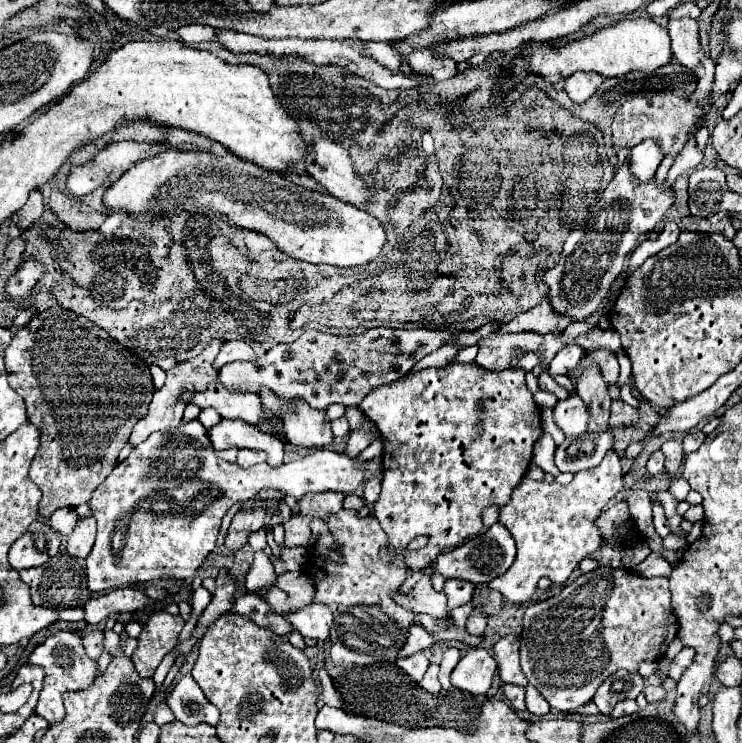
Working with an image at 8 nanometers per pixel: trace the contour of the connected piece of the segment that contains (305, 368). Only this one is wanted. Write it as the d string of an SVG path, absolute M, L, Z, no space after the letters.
M315 329L305 331L293 343L273 345L267 353L239 363L227 363L219 371L219 381L227 387L257 393L263 385L283 399L301 397L315 409L327 409L331 403L359 405L363 397L385 383L407 375L419 359L443 345L455 345L457 337L449 331L431 329L367 329L363 335L337 337Z

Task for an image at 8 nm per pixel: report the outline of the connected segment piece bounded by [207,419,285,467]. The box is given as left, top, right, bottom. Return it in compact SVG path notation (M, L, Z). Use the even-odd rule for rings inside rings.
M221 419L215 427L207 429L207 435L217 451L221 449L259 449L267 453L267 463L277 467L283 463L285 445L273 435L261 433L257 427L249 427L249 423L241 423L241 419Z

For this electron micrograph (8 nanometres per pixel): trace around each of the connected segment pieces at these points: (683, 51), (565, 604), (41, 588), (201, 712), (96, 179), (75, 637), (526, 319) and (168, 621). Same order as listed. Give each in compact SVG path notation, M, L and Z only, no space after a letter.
M669 19L669 35L671 35L671 51L679 59L681 65L693 69L697 73L699 85L697 91L689 97L699 101L707 97L707 91L713 85L713 69L715 61L703 53L699 43L699 23L695 19Z
M597 567L595 571L589 571L563 587L559 595L529 603L523 615L521 667L527 681L537 687L537 691L553 709L569 713L589 703L597 687L617 669L635 673L641 661L659 661L665 655L667 645L673 641L675 633L677 619L671 611L671 593L665 577L641 579L629 569Z
M55 555L45 565L35 567L35 569L23 569L19 575L29 585L31 599L33 599L35 605L55 609L55 611L63 611L63 609L83 607L89 599L83 559L77 559L77 557L71 557L71 555Z
M185 675L167 697L167 705L173 711L175 719L185 725L217 725L219 709L203 695L201 687L191 675Z
M119 141L119 143L113 143L113 145L107 145L103 147L95 159L87 161L85 165L79 165L79 167L73 167L67 175L67 191L81 199L89 193L93 193L97 187L105 185L105 183L115 183L125 171L129 171L131 167L135 167L137 163L141 163L143 159L147 157L153 157L165 149L171 149L169 141Z
M59 631L55 635L47 637L41 645L37 645L31 651L27 665L43 667L43 671L45 671L43 689L41 689L37 705L35 705L35 713L45 717L49 723L57 723L65 717L65 707L63 707L61 695L65 691L77 691L77 689L89 687L95 681L95 669L97 669L97 663L93 659L89 659L83 651L81 635L73 633L73 631Z
M543 299L537 307L519 313L513 321L509 323L501 323L497 327L497 333L523 333L523 331L533 331L533 333L563 333L567 329L567 325L571 325L571 319L565 315L557 315L551 305L549 299Z
M162 610L151 614L137 637L137 649L131 655L135 671L141 677L153 677L157 665L173 649L173 645L177 645L183 625L185 621L181 615L171 615Z

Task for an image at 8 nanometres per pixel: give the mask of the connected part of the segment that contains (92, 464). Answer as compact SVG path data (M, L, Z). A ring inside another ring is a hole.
M53 305L37 313L11 339L5 351L5 367L9 385L23 397L27 405L27 419L39 427L41 445L31 463L29 479L41 489L39 515L49 519L61 507L75 509L89 501L89 495L111 473L121 447L127 445L137 419L145 417L147 405L153 397L153 379L149 365L133 351L111 339L103 327L95 325L83 315Z

